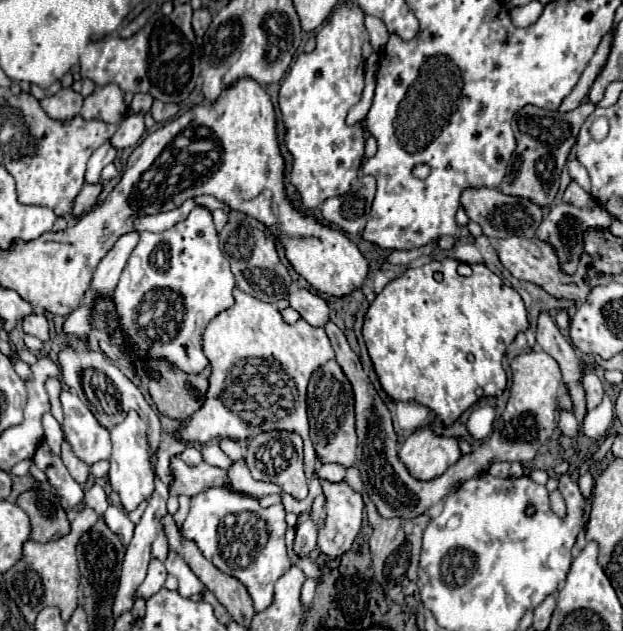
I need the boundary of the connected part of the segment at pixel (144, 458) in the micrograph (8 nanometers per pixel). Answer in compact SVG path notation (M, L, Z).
M129 412L129 416L117 424L111 430L111 442L113 442L113 454L109 458L111 470L109 470L109 482L111 488L121 496L121 504L127 512L133 512L143 500L147 500L153 494L155 480L153 480L153 470L151 470L151 452L147 444L147 426L145 422L135 414Z

